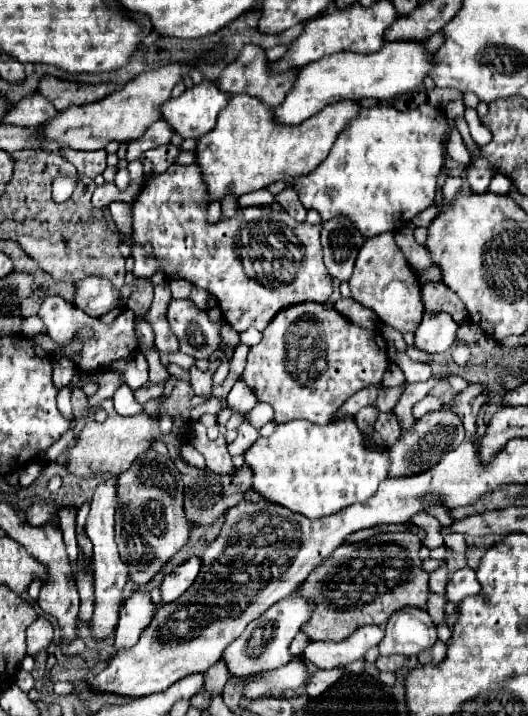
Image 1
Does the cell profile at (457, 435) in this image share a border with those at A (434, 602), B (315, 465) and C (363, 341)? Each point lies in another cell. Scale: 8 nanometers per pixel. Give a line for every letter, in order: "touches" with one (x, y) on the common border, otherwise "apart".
A: apart
B: touches (388, 461)
C: apart

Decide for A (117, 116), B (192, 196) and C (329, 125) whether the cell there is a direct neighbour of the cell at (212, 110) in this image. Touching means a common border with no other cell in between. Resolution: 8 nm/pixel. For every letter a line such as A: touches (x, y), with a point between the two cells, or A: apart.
A: touches (159, 108)
B: apart
C: touches (216, 119)

